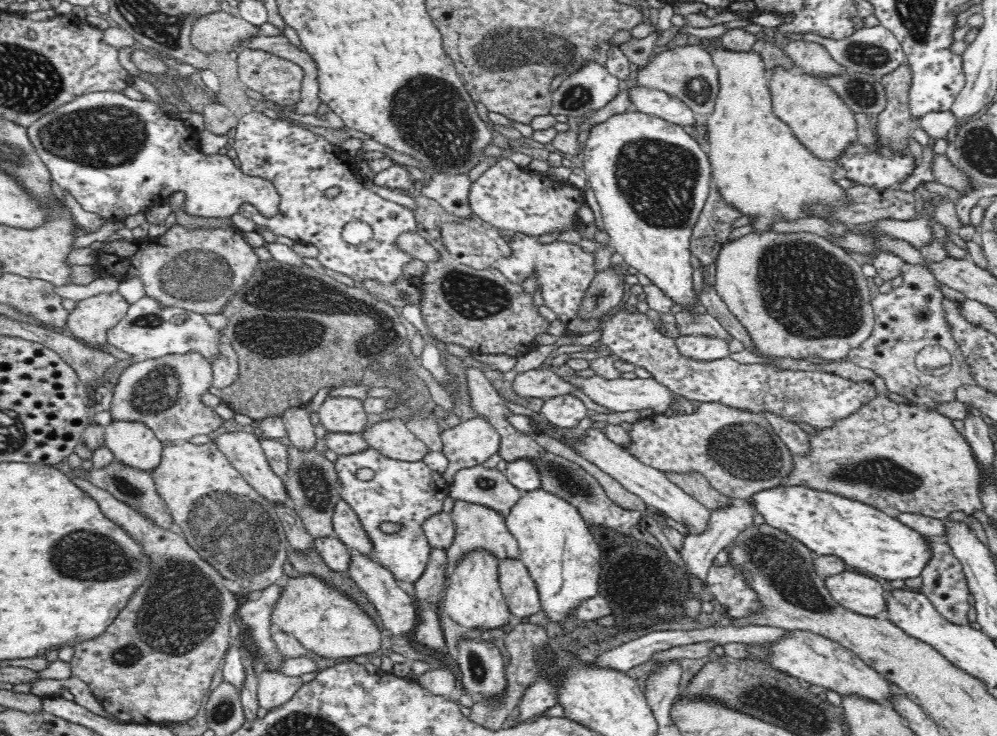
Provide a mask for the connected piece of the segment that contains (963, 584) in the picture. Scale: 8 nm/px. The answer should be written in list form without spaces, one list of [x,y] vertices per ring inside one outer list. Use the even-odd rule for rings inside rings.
[[[929,542],[929,545],[934,558],[922,570],[923,587],[920,592],[931,600],[931,603],[946,620],[960,625],[969,624],[966,616],[968,616],[972,600],[962,564],[953,556],[948,543]]]

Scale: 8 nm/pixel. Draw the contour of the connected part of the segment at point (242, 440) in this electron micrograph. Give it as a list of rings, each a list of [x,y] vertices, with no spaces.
[[[237,431],[219,433],[213,438],[214,443],[224,456],[234,465],[234,468],[248,481],[248,485],[270,503],[282,503],[293,508],[293,503],[288,497],[282,478],[274,474],[268,465],[259,439],[252,432]]]

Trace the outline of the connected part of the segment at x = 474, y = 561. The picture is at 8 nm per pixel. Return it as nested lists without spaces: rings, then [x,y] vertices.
[[[475,549],[468,552],[457,561],[452,574],[447,576],[447,586],[444,590],[444,612],[460,626],[468,630],[475,628],[500,628],[510,620],[511,610],[505,601],[499,583],[498,557],[484,550]]]

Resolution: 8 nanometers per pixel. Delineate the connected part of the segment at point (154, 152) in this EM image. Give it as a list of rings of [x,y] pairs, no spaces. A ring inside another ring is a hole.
[[[94,91],[86,94],[80,94],[80,96],[74,97],[74,100],[58,106],[56,110],[44,114],[30,124],[27,127],[27,133],[34,146],[34,149],[40,155],[43,160],[43,164],[49,168],[53,181],[63,188],[65,191],[70,193],[79,202],[84,210],[88,212],[94,212],[105,219],[114,219],[116,221],[124,221],[127,216],[134,216],[134,214],[145,213],[152,206],[156,204],[164,204],[168,202],[170,197],[175,192],[184,192],[185,198],[180,206],[181,210],[190,214],[198,215],[199,217],[205,218],[216,218],[216,217],[230,217],[232,214],[239,212],[240,205],[253,205],[258,212],[266,217],[272,218],[279,212],[279,204],[281,203],[281,195],[275,189],[275,186],[266,179],[260,177],[251,177],[244,174],[240,168],[237,168],[228,156],[221,156],[220,154],[210,154],[206,156],[199,148],[199,131],[190,125],[185,125],[184,121],[180,119],[172,119],[164,111],[162,111],[158,105],[152,101],[142,99],[134,100],[128,96],[124,96],[119,91]]]

